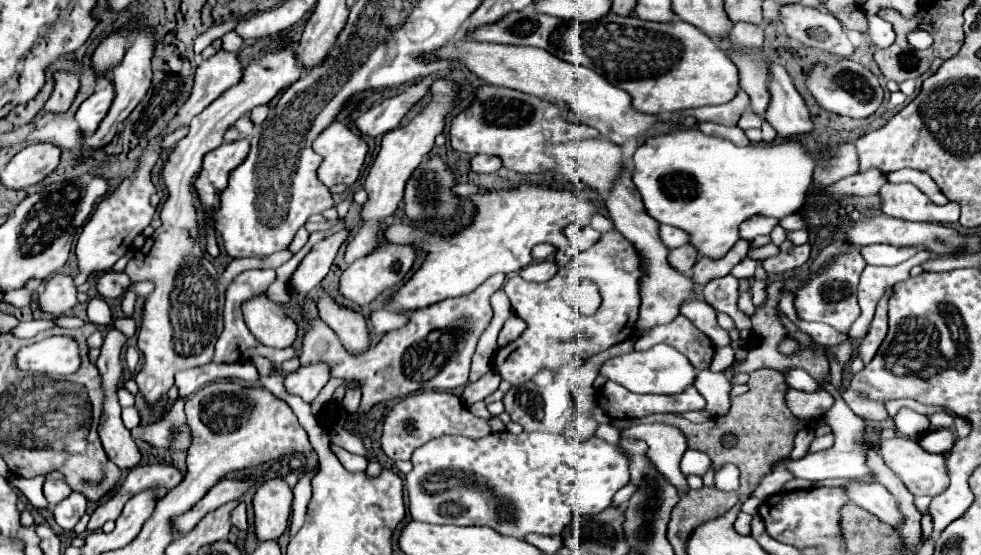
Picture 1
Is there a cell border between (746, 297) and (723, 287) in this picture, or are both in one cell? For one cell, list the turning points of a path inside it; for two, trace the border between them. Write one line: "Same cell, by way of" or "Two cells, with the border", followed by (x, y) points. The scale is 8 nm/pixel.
Two cells, with the border (739, 292), (738, 308), (740, 308), (741, 312), (744, 312), (744, 314), (746, 314), (750, 318)

